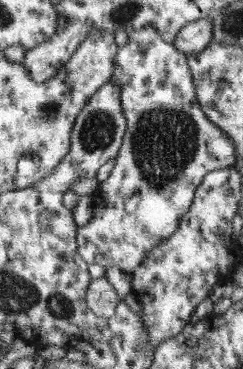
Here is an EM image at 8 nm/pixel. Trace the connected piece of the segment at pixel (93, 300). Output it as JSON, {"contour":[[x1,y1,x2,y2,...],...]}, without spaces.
{"contour":[[105,277,91,280,87,292,88,306,101,318,111,318,118,313,122,302,115,287]]}

